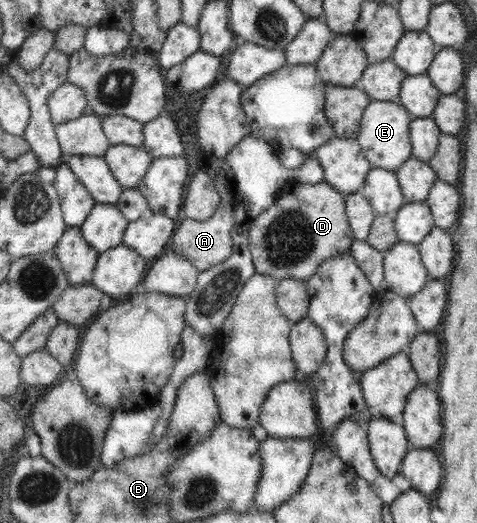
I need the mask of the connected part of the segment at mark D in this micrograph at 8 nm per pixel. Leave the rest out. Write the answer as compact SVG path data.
M326 180L316 184L286 182L284 188L278 192L276 202L254 219L249 233L249 247L255 271L258 274L267 274L277 281L282 278L295 278L305 282L316 274L318 266L326 258L348 254L353 240L345 209L345 196L334 190Z

